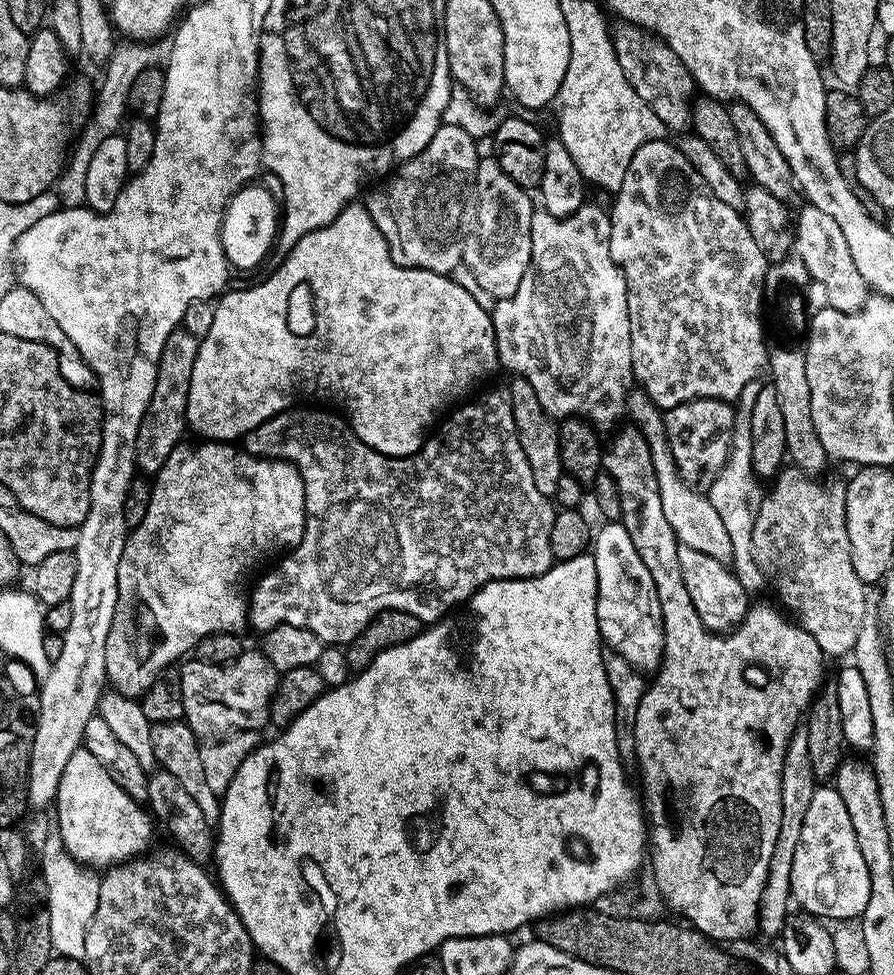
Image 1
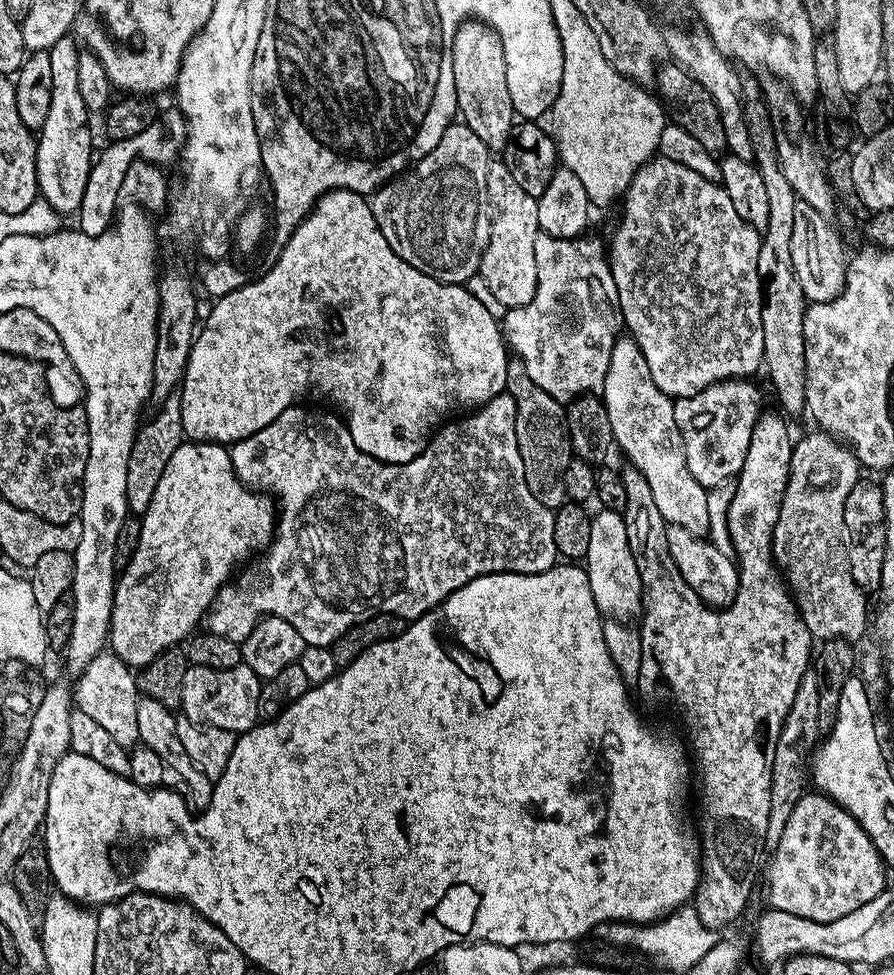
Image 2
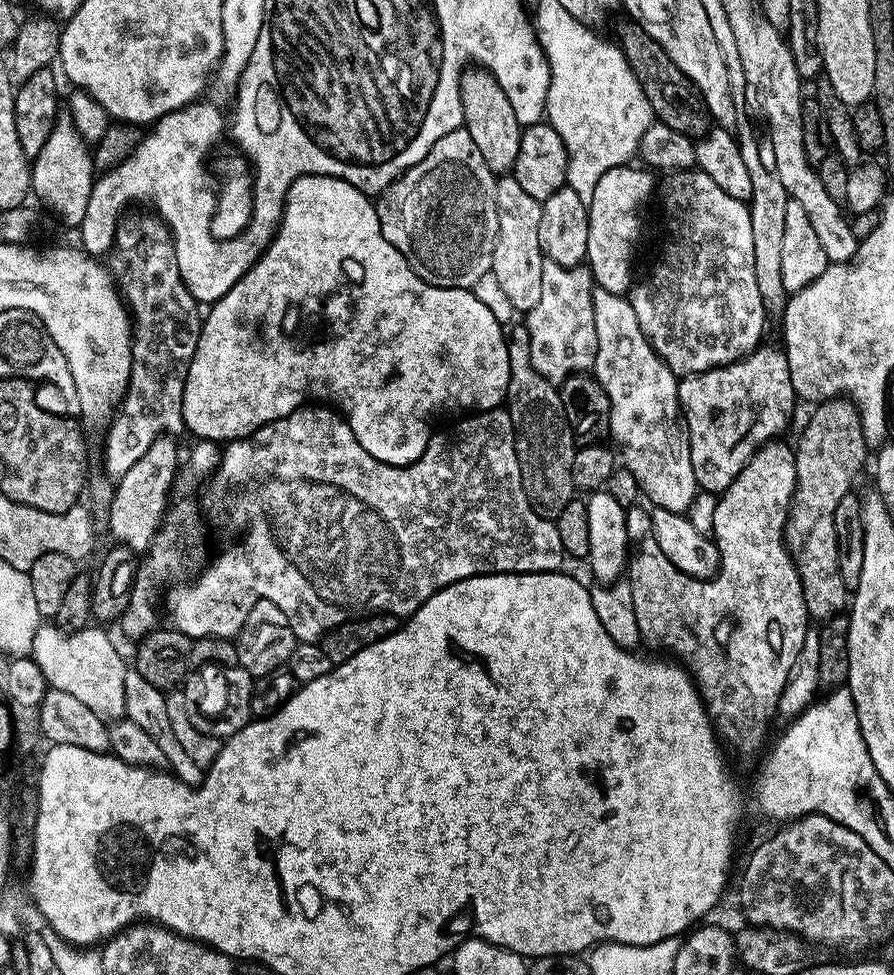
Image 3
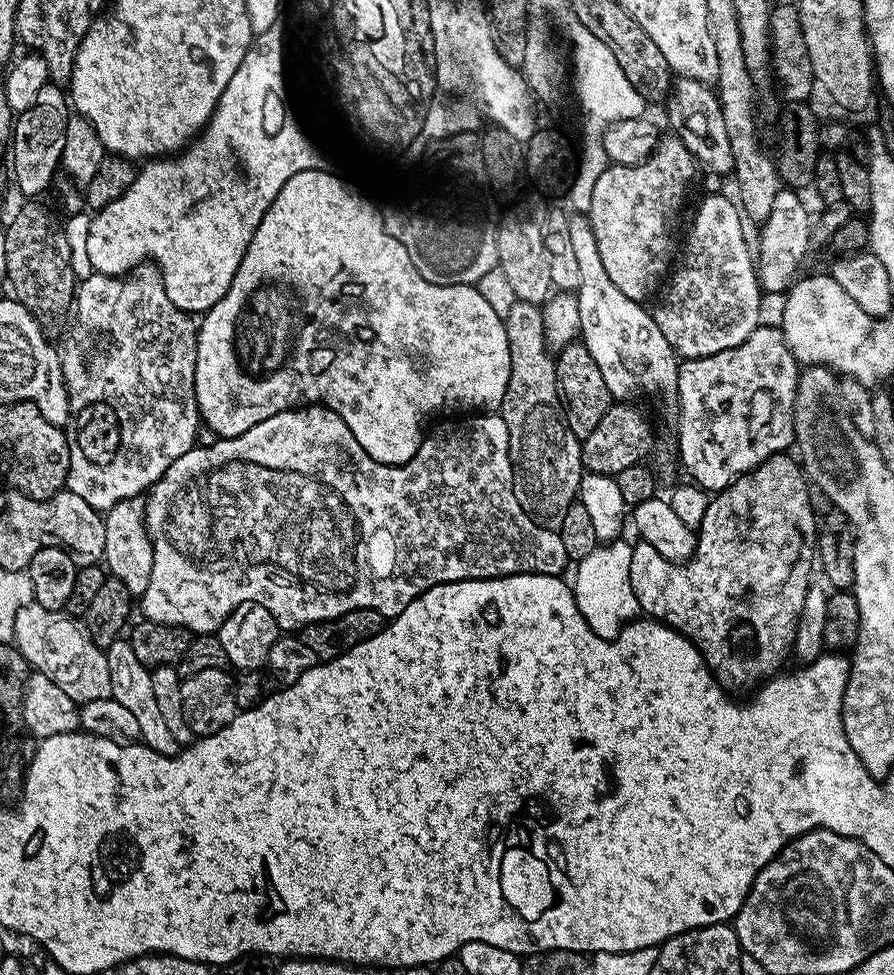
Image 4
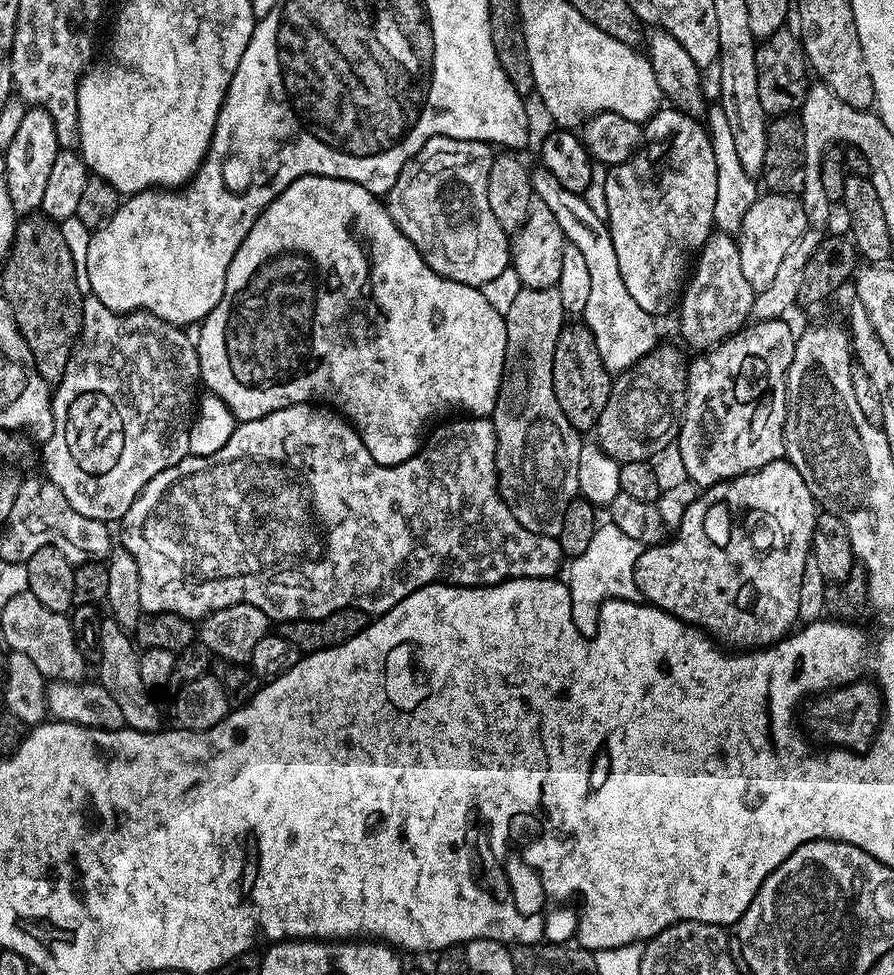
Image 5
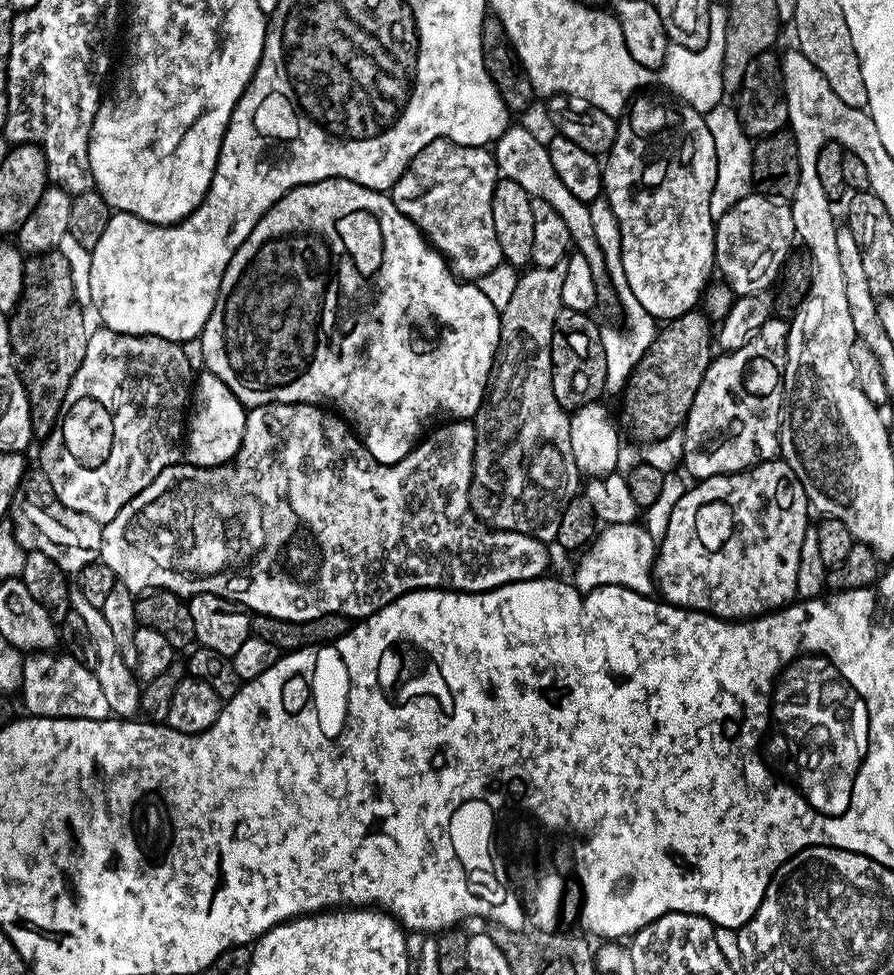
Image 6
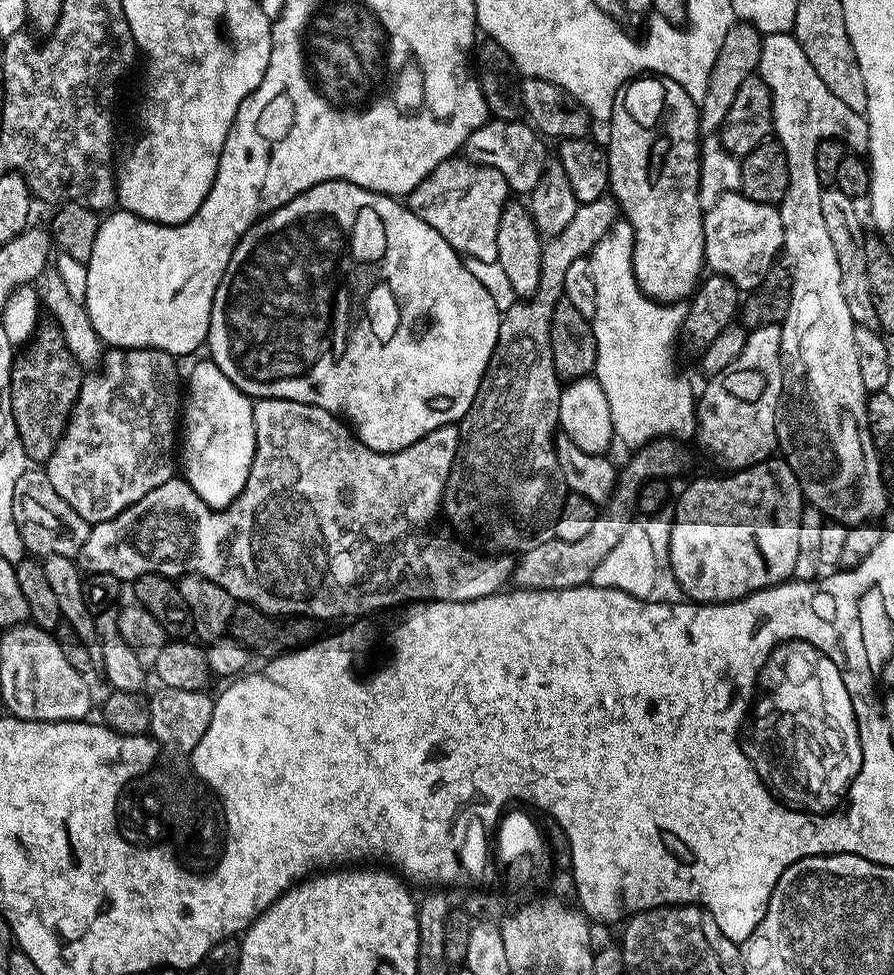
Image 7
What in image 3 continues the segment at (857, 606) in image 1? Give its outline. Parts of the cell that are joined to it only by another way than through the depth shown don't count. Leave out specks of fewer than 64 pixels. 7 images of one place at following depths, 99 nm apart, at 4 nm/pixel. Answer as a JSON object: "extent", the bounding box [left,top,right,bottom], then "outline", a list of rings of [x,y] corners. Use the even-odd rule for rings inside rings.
{"extent":[784,397,870,622],"outline":[[[847,397],[825,400],[813,408],[816,409],[808,420],[808,436],[794,444],[796,495],[784,528],[784,542],[799,570],[808,615],[823,622],[839,615],[848,604],[850,594],[841,576],[842,545],[836,537],[834,510],[838,510],[838,502],[853,491],[852,479],[859,474],[870,449],[865,442],[860,411]]]}

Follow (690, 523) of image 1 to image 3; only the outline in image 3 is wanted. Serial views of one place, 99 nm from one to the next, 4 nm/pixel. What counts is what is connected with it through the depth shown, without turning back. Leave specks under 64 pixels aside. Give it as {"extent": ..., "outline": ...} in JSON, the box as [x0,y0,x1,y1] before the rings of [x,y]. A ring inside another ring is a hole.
{"extent":[592,287,698,513],"outline":[[[593,287],[592,305],[594,330],[598,334],[594,375],[610,398],[610,436],[620,443],[620,448],[624,451],[623,467],[628,468],[634,478],[638,478],[641,493],[647,499],[649,496],[655,507],[687,513],[696,501],[698,485],[694,478],[694,462],[690,462],[688,437],[682,427],[678,378],[672,373],[670,366],[666,366],[664,359],[654,351],[646,334],[642,334],[642,326],[638,326],[638,318],[634,318],[631,299]]]}

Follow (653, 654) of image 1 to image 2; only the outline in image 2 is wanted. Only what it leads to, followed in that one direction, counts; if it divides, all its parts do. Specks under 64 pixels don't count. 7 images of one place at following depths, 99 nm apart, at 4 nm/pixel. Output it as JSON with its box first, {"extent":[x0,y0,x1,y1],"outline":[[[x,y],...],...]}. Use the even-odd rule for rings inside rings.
{"extent":[586,509,642,622],"outline":[[[601,509],[597,513],[592,516],[589,551],[586,557],[590,594],[594,594],[594,602],[605,617],[628,622],[639,617],[642,612],[642,578],[634,562],[634,554],[630,550],[629,538],[626,537],[623,515],[608,509]]]}

